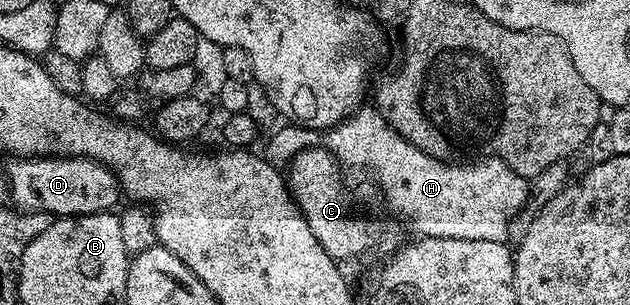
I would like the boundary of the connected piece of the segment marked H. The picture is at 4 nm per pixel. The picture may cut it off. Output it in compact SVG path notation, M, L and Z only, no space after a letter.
M364 105L352 112L347 119L334 127L321 132L311 131L299 125L284 125L268 139L262 148L262 154L273 165L288 165L300 151L308 148L324 148L336 157L341 164L352 167L365 167L376 178L375 186L382 192L383 198L401 215L401 220L409 219L417 227L421 236L454 237L466 241L501 241L508 234L512 218L525 210L530 199L529 180L523 179L510 165L495 157L480 157L477 163L468 161L445 161L428 155L422 149L410 145L384 118L379 111Z

